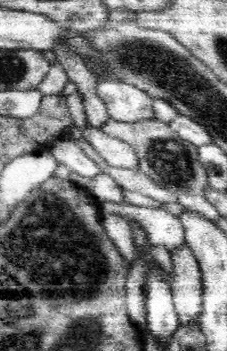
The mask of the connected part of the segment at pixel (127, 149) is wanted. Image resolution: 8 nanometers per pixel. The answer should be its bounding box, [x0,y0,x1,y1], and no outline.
[81,125,139,168]

